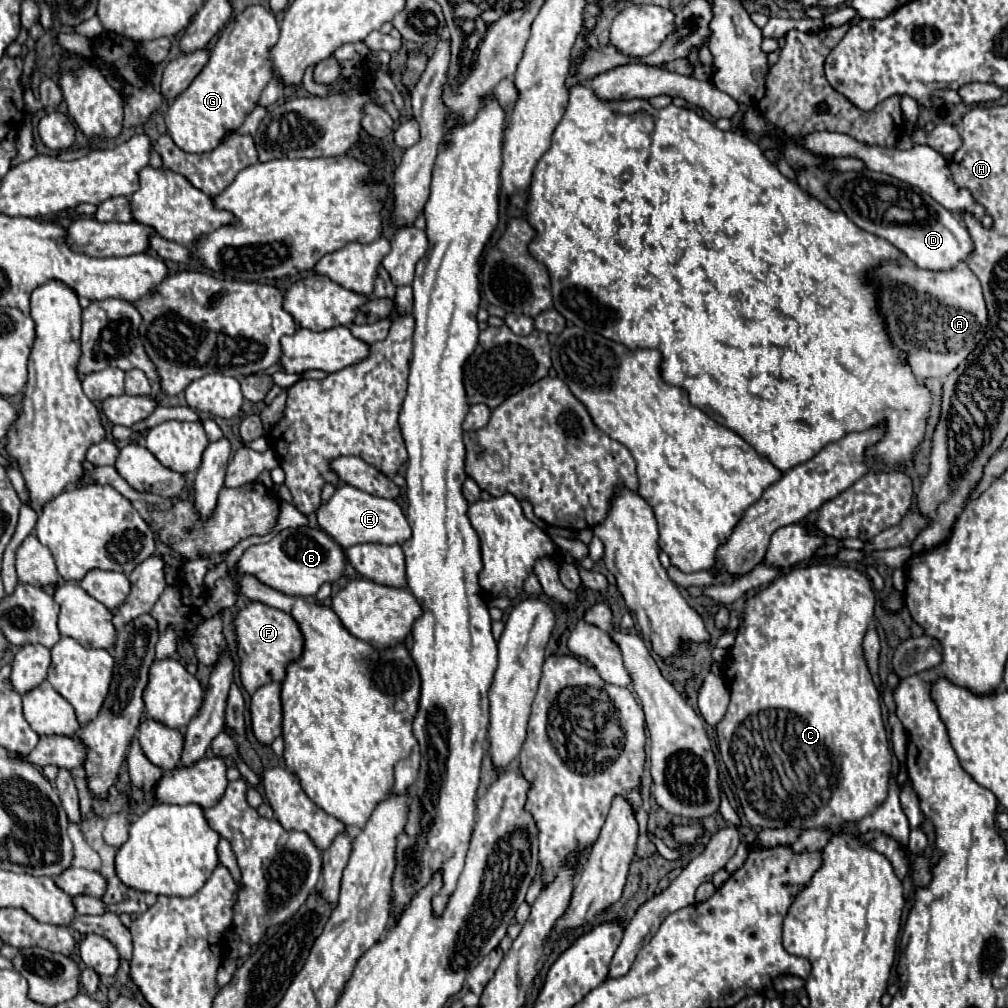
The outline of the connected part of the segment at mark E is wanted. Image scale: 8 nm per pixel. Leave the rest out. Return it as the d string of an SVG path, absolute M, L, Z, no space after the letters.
M347 483L339 485L333 493L333 497L327 503L321 503L317 509L317 521L319 527L331 535L341 547L351 547L357 543L405 543L411 537L411 527L401 511L401 507L391 499L373 497L365 491L359 491L357 487L351 487Z

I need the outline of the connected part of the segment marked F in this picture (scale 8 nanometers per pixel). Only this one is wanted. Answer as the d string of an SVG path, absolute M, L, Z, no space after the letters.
M259 601L247 603L247 607L243 607L237 613L233 621L233 631L237 635L239 675L249 695L253 695L261 685L267 685L271 681L277 681L277 683L283 681L285 665L299 659L303 651L303 637L297 621L289 613L273 609Z

